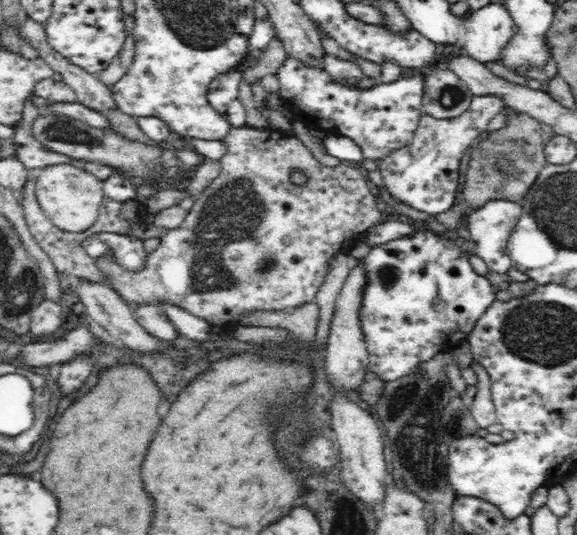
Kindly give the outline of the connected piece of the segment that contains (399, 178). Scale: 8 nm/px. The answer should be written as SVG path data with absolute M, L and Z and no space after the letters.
M487 95L473 97L469 108L462 112L459 116L450 119L438 119L431 115L423 114L420 118L417 130L413 134L413 138L409 140L405 146L394 151L386 159L380 159L378 162L379 172L382 175L383 186L387 188L390 194L398 200L427 214L436 215L441 212L447 212L455 200L457 194L457 184L459 184L459 164L465 156L465 152L469 145L481 132L487 130L489 122L499 114L499 112L507 111L505 101L497 95Z

